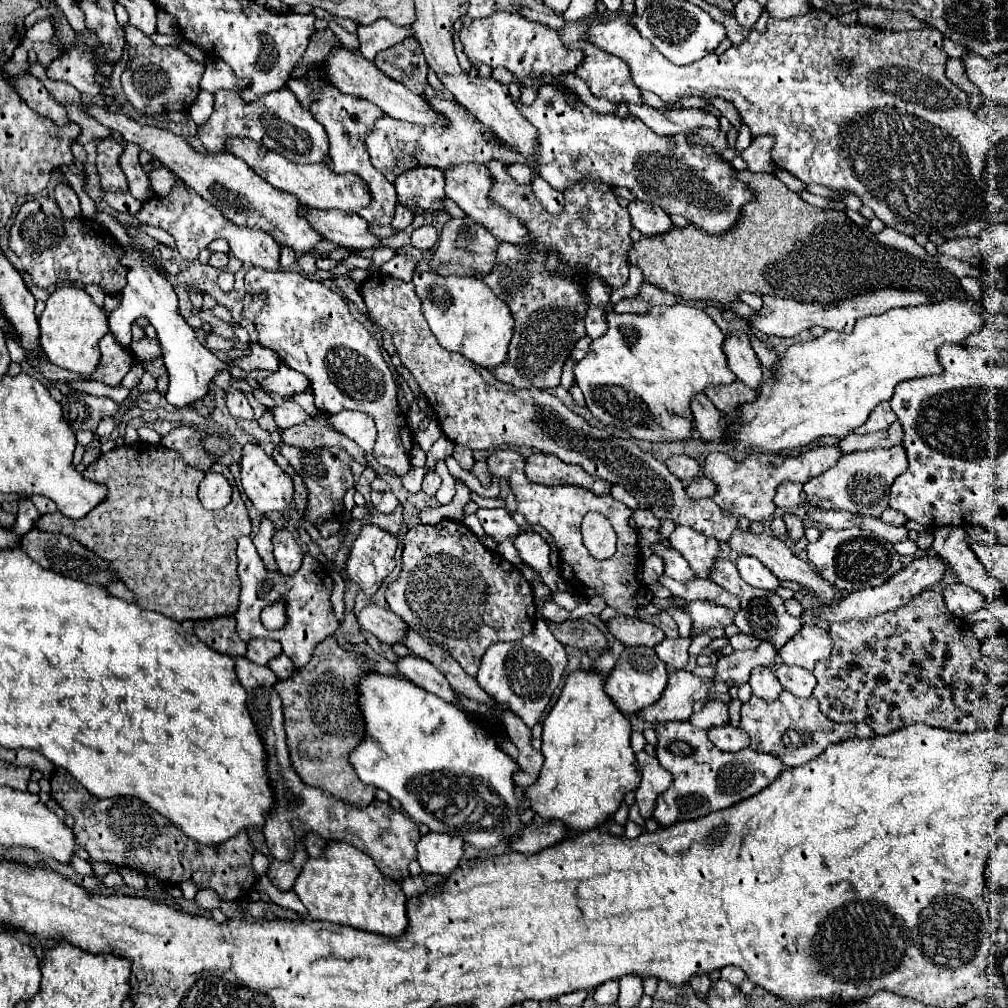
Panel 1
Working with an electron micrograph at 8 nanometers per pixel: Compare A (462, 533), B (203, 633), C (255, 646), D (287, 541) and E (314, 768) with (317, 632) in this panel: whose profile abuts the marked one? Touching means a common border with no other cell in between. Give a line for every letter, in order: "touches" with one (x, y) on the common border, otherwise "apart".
A: apart
B: touches (236, 630)
C: touches (268, 638)
D: touches (296, 571)
E: touches (313, 650)

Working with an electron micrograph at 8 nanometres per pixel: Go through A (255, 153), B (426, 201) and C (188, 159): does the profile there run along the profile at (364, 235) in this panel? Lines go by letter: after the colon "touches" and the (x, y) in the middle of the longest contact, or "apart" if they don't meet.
A: touches (332, 209)
B: apart
C: touches (313, 224)

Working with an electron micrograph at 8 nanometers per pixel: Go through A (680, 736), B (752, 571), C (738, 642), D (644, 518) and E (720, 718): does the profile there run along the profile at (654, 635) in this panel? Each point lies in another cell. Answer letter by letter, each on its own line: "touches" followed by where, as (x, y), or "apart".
A: apart
B: apart
C: apart
D: apart
E: apart

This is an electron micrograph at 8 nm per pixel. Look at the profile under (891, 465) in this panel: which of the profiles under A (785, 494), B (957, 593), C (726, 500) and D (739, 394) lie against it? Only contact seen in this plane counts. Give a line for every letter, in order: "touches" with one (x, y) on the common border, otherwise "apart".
A: touches (804, 492)
B: apart
C: touches (824, 470)
D: apart

